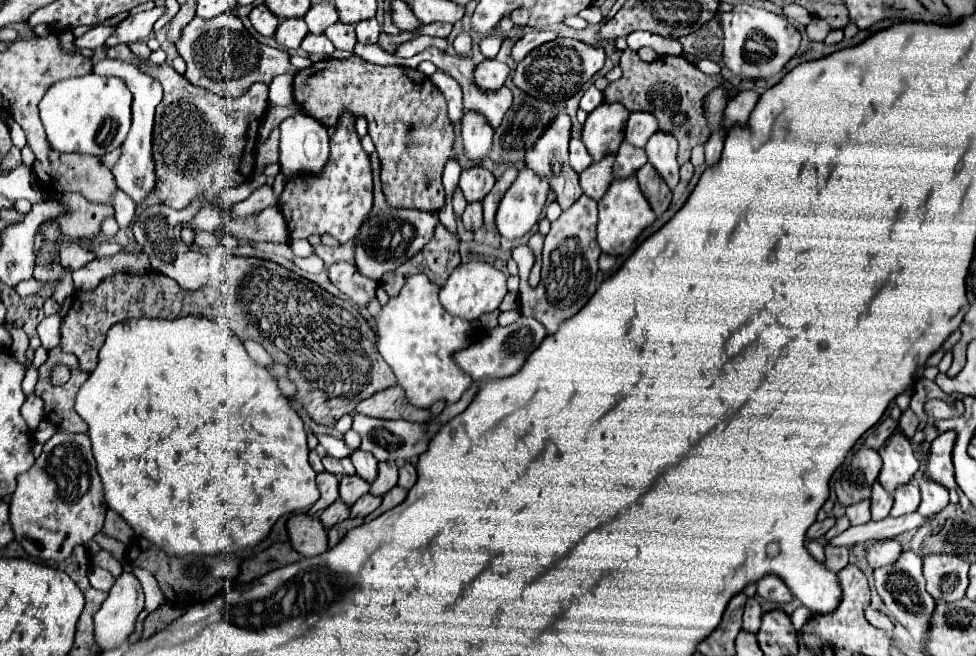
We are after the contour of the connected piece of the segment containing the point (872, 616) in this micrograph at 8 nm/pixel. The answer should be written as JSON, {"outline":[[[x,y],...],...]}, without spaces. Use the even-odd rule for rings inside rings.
{"outline":[[[871,607],[867,609],[867,617],[869,617],[869,621],[871,621],[875,627],[879,627],[879,629],[885,630],[893,628],[889,626],[894,626],[892,621],[887,616],[883,615],[883,613],[877,613],[877,611],[873,611]]]}

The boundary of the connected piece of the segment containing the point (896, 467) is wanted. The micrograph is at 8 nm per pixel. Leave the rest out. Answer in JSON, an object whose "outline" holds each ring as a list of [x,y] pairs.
{"outline":[[[903,433],[891,435],[889,441],[879,449],[879,455],[883,459],[879,483],[887,493],[893,493],[899,485],[909,483],[919,469],[919,459]]]}

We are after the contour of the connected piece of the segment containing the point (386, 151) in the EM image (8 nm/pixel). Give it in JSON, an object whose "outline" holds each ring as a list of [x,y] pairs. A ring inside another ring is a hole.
{"outline":[[[357,55],[349,59],[323,59],[313,63],[311,67],[299,71],[293,81],[293,97],[295,101],[319,119],[323,125],[335,125],[337,117],[343,111],[351,111],[355,117],[363,115],[369,121],[369,135],[375,143],[375,149],[381,159],[381,181],[383,193],[387,203],[393,207],[407,207],[407,209],[421,209],[437,213],[445,205],[445,189],[441,183],[443,167],[453,155],[453,125],[447,115],[445,97],[441,91],[429,81],[429,77],[421,75],[419,71],[405,69],[405,67],[381,67],[373,65]],[[411,139],[411,149],[405,149],[407,141]]]}

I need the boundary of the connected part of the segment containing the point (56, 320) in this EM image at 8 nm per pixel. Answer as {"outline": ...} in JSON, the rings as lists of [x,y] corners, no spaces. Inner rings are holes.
{"outline":[[[55,313],[55,315],[49,315],[45,317],[39,327],[37,327],[37,333],[39,333],[39,339],[41,339],[41,345],[45,349],[53,349],[59,345],[59,339],[61,339],[61,321],[63,321],[63,315],[61,313]]]}

